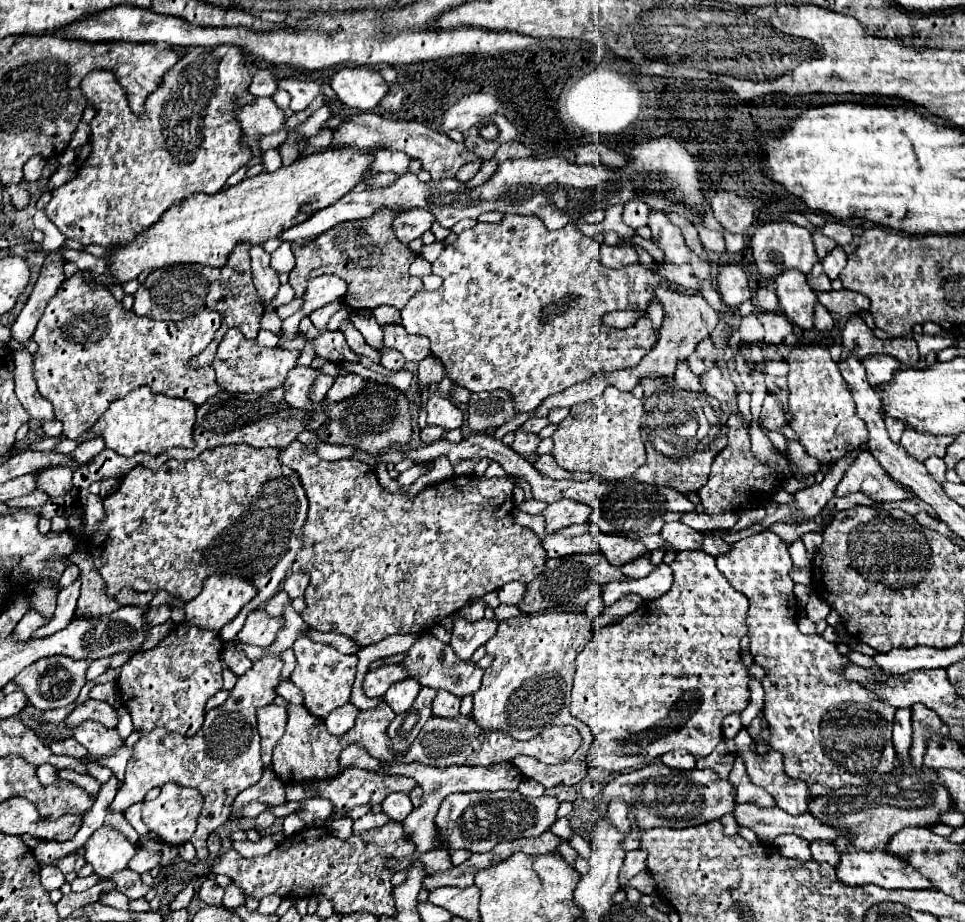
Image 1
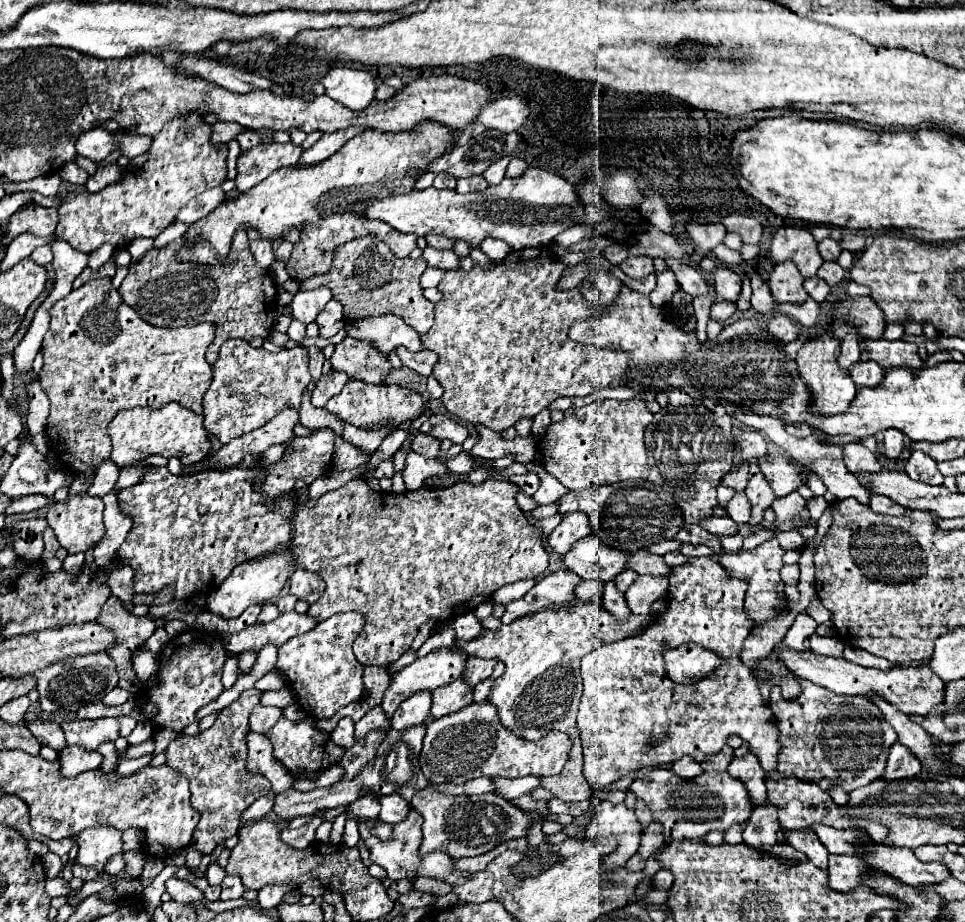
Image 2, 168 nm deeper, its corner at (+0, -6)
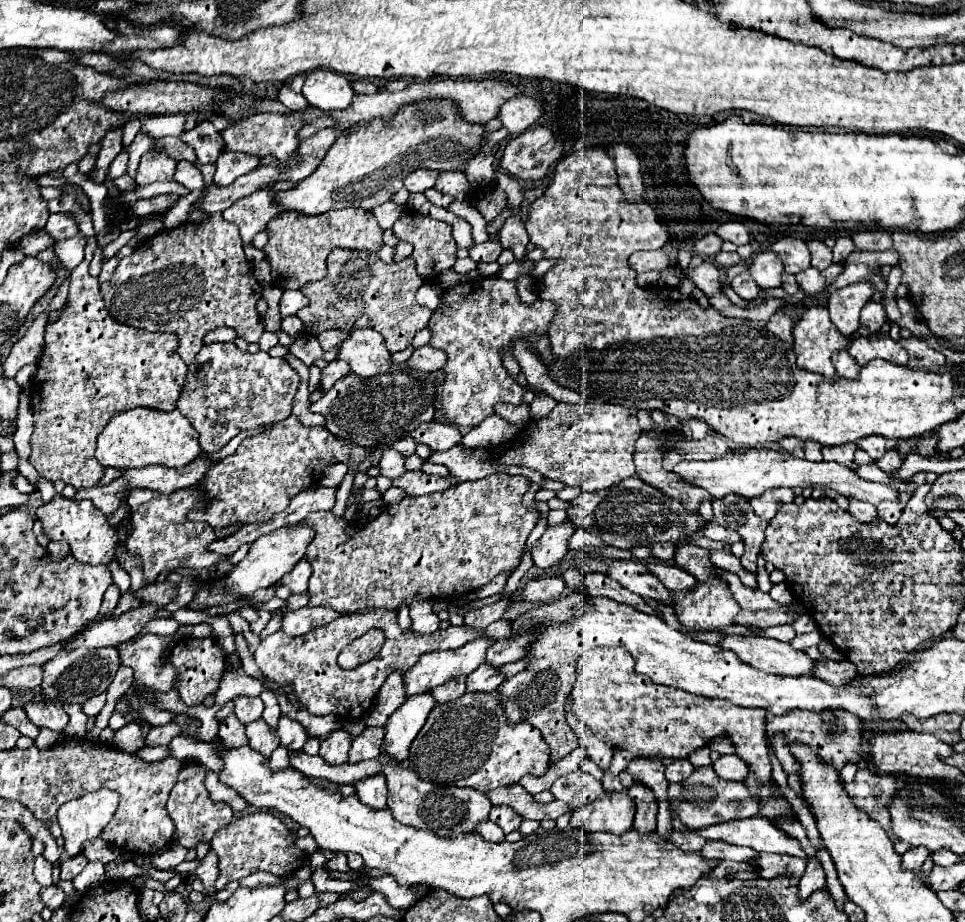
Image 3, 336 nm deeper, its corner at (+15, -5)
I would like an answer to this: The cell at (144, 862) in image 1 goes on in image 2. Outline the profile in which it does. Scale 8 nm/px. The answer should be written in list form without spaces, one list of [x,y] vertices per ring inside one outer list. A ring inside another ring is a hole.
[[[119,853],[119,855],[113,855],[107,863],[105,863],[105,873],[111,873],[111,875],[115,875],[115,873],[119,873],[119,871],[123,871],[125,869],[125,861],[123,861],[123,853]]]

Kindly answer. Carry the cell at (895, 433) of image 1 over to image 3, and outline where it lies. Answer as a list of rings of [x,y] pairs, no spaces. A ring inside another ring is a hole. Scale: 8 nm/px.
[[[868,436],[868,438],[860,438],[856,442],[858,448],[866,450],[874,460],[878,460],[884,452],[886,452],[886,438],[880,438],[880,436]]]

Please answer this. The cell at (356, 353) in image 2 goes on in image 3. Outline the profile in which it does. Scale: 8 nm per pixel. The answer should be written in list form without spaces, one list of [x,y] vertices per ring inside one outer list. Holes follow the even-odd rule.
[[[360,328],[338,348],[338,360],[350,364],[350,372],[360,378],[370,378],[388,372],[392,360],[384,338],[374,328]]]

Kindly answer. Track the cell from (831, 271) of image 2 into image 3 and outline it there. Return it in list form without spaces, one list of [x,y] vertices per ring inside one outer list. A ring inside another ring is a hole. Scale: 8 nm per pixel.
[[[814,266],[798,272],[798,274],[796,274],[796,282],[798,282],[800,288],[802,288],[806,294],[810,294],[810,296],[820,294],[820,292],[826,288],[826,278],[824,278],[824,276],[820,274],[820,270],[816,270]]]

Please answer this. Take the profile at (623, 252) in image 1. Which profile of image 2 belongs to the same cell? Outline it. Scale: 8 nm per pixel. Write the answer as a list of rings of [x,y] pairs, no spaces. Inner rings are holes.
[[[633,257],[633,259],[627,259],[625,263],[621,263],[619,267],[623,269],[625,275],[629,275],[633,279],[643,279],[643,277],[655,273],[655,265],[653,265],[651,257]]]

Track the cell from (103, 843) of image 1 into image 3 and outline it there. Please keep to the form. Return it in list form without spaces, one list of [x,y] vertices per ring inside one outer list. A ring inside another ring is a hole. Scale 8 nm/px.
[[[96,790],[70,800],[58,810],[58,824],[62,828],[66,854],[78,856],[84,842],[100,838],[104,826],[114,816],[118,794],[112,790]]]

